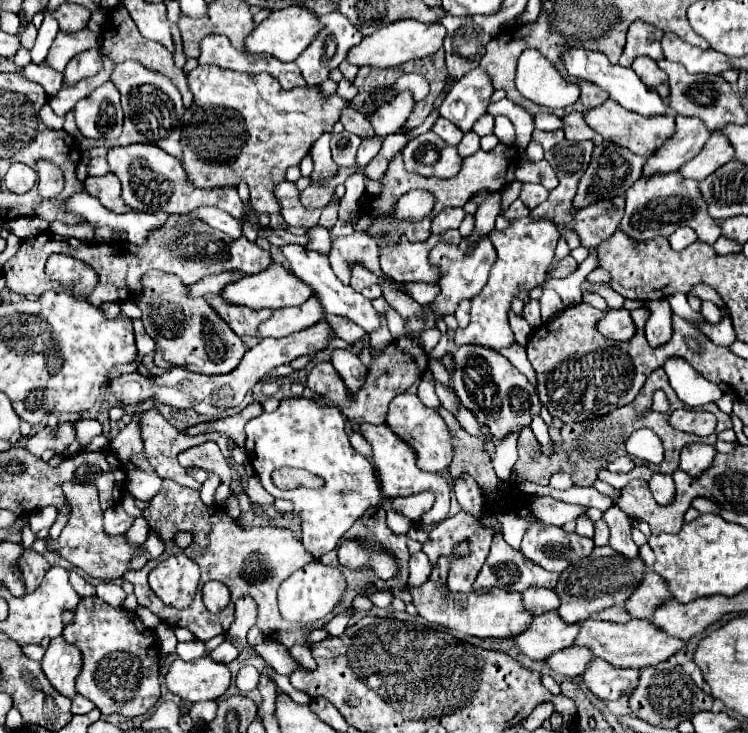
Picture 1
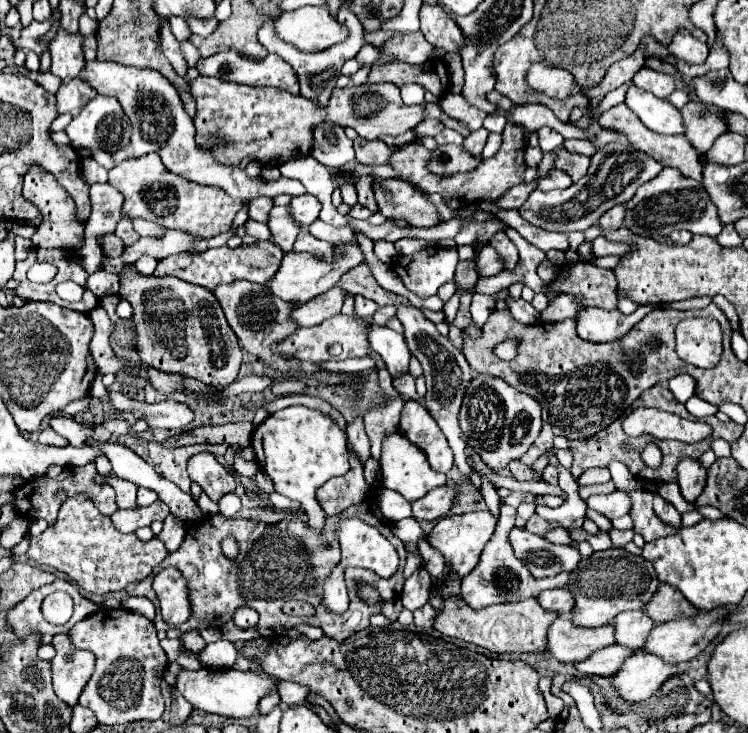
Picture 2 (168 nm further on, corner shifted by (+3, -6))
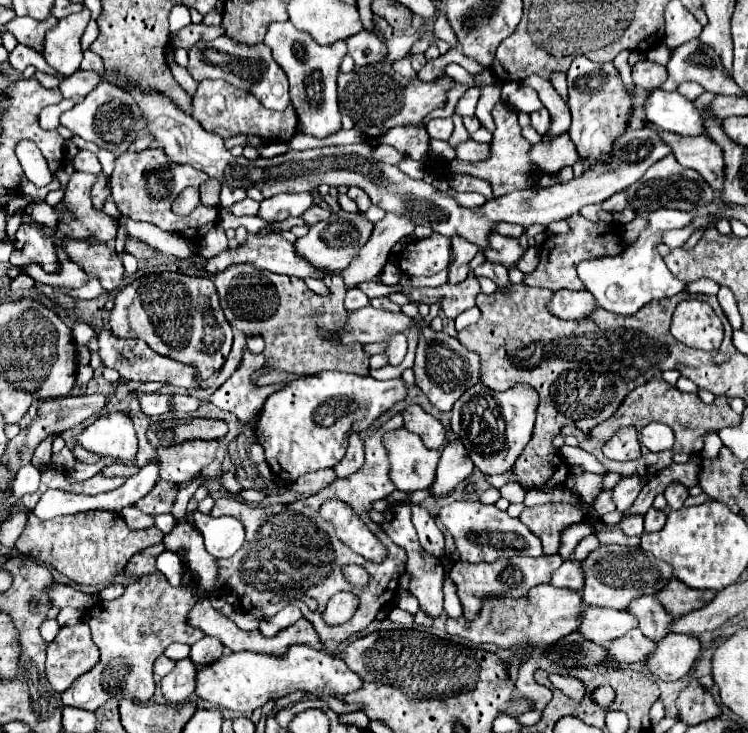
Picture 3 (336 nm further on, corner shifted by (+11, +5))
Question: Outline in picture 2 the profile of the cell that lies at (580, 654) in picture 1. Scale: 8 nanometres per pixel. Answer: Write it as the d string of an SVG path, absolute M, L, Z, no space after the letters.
M611 644L611 646L595 650L589 658L575 662L575 670L585 676L611 676L629 656L631 656L629 648Z

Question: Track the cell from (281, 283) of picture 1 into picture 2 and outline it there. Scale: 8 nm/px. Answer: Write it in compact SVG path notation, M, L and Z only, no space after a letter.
M337 244L335 246L335 252L337 252L337 260L333 264L325 264L325 262L319 262L315 260L311 254L295 254L295 252L287 252L283 256L283 262L277 270L277 274L267 282L267 288L273 296L285 300L285 302L293 302L293 304L305 304L309 300L313 300L315 296L321 296L325 294L329 288L333 288L339 278L359 266L363 262L363 254L361 254L361 248L359 244Z

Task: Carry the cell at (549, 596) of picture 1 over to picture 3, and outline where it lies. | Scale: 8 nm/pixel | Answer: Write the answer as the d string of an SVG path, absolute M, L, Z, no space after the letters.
M577 559L565 561L557 569L557 573L553 575L551 585L555 585L555 587L567 587L567 589L573 589L573 591L583 589L585 577L583 577L583 569L581 569L581 561L577 561Z

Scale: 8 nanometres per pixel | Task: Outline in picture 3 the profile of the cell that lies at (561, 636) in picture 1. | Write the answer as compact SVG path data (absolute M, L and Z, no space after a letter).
M587 607L579 631L589 637L589 641L597 645L607 645L617 637L623 637L627 631L635 629L637 617L629 611L617 611L609 607Z

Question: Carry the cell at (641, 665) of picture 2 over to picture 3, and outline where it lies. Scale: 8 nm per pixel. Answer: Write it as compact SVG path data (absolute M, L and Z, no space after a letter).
M669 633L657 643L657 653L649 657L647 667L663 681L677 681L685 677L701 653L701 639L693 635Z

